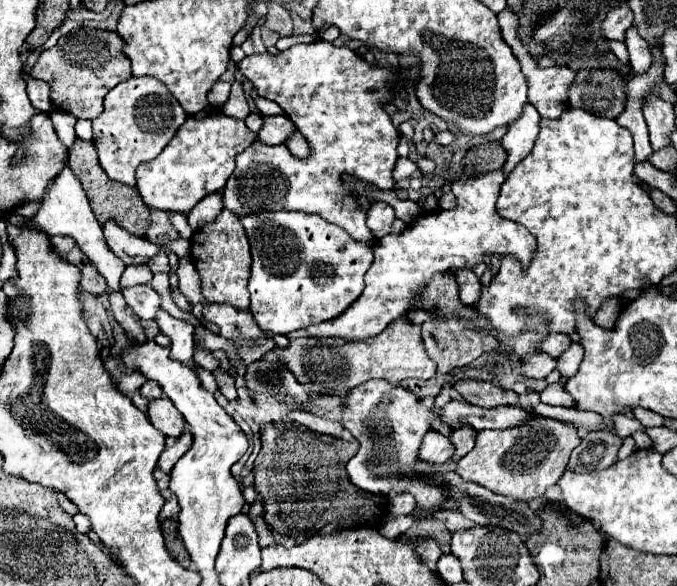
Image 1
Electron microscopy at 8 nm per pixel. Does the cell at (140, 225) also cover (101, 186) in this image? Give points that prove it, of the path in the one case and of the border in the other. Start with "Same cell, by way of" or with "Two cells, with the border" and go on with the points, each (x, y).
Same cell, by way of (137, 229), (120, 208)

